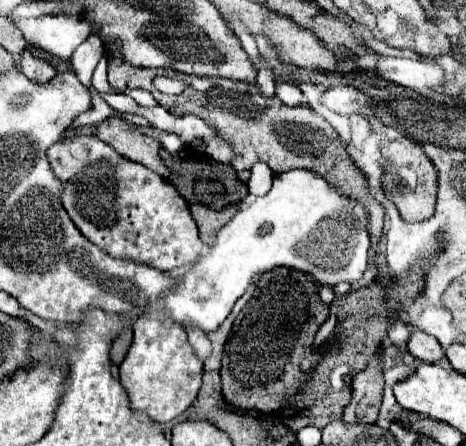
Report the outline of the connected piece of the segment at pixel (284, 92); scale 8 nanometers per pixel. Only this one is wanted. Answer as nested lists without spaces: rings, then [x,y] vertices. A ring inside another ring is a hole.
[[[277,80],[275,82],[275,94],[283,100],[283,102],[289,102],[291,106],[299,106],[299,104],[303,104],[303,94],[301,94],[301,90],[297,88],[297,84],[293,82],[293,80]]]

